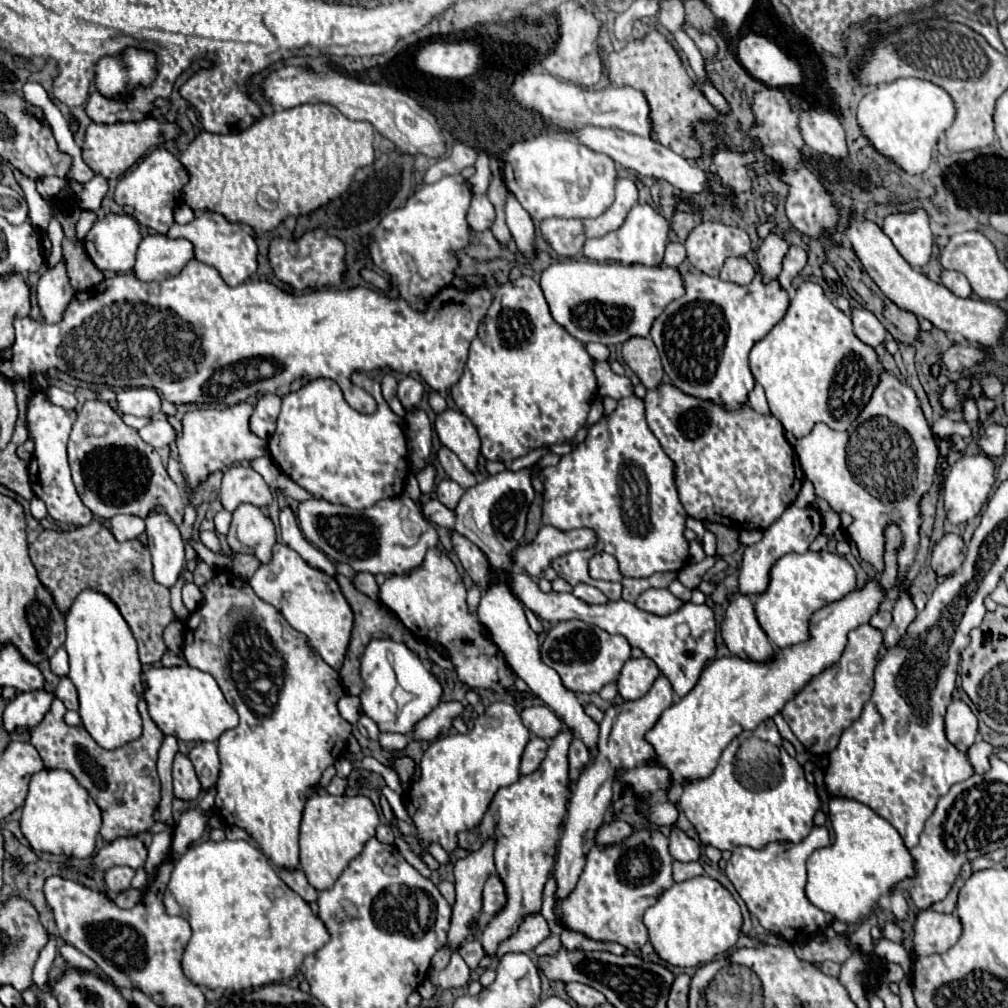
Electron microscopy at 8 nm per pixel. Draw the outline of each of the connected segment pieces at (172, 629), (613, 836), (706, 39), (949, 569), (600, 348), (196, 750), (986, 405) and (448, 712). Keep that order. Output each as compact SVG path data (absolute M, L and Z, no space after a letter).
M174 620L170 622L166 628L164 628L164 644L168 650L180 654L182 650L182 630L184 630L184 624Z
M614 820L614 822L602 824L596 840L598 840L598 844L616 844L632 834L634 834L634 828L630 824L622 822L622 820Z
M684 24L684 30L686 30L688 36L696 42L696 46L698 46L698 50L704 54L704 58L714 58L714 56L716 56L718 46L716 46L716 40L714 40L712 34L700 32L700 30L696 30L696 28L690 26L690 24Z
M946 534L942 540L934 546L932 550L932 570L940 576L946 578L960 570L964 562L964 542L958 534Z
M586 344L586 350L588 350L588 354L596 360L596 362L604 362L604 360L608 360L608 356L610 356L610 352L608 352L608 348L604 346L604 344Z
M200 742L188 752L188 758L194 764L194 770L196 770L196 776L202 784L202 788L206 788L206 790L212 788L218 780L218 770L220 770L216 744L214 742Z
M984 396L976 398L976 402L978 402L978 410L980 410L980 420L986 420L988 414L996 408L996 400L988 400Z
M440 702L438 708L434 708L426 718L422 718L416 724L414 736L418 740L434 742L438 736L446 736L446 732L452 728L452 720L464 712L462 702Z

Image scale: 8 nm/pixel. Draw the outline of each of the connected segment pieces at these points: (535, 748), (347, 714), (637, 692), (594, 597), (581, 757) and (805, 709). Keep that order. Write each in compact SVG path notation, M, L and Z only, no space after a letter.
M532 736L524 754L522 754L522 764L520 764L520 772L522 774L532 774L544 760L546 756L546 750L548 750L548 744L538 738L538 736Z
M344 696L340 702L338 702L338 708L342 712L342 718L348 720L350 724L356 724L358 718L360 718L360 698L358 696Z
M642 656L642 658L630 658L624 668L622 674L618 678L618 692L624 700L638 700L642 698L652 682L660 676L658 666L654 664L654 660Z
M578 584L574 586L574 592L572 592L576 598L588 602L588 604L600 604L600 602L608 602L608 598L594 586L588 586L588 584Z
M576 736L574 740L572 740L572 744L570 744L570 768L572 770L584 770L586 768L586 764L592 760L592 756L590 756L590 750L586 748L586 744Z
M868 624L852 630L848 634L848 644L840 660L828 666L824 672L814 676L792 700L782 708L784 720L792 728L794 736L804 744L810 754L826 756L830 754L840 740L840 734L860 716L864 702L872 694L872 672L878 658L878 648L882 646L882 634Z

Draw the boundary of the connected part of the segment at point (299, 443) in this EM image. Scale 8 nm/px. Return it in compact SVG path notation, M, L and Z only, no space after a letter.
M362 372L352 374L352 384L364 388L368 394L374 396L378 410L374 414L360 414L356 412L346 400L340 386L334 380L318 378L310 384L302 386L298 392L292 392L282 398L282 412L276 422L276 432L268 442L268 450L280 470L290 476L298 486L332 504L344 504L348 508L364 510L374 506L378 500L394 498L404 492L406 476L410 472L408 464L408 450L406 450L406 436L402 430L402 418L390 410L386 400L382 398L380 384L368 378Z

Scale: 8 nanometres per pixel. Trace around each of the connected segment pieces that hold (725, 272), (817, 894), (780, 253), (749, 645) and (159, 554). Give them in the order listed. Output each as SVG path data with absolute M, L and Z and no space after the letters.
M728 258L720 270L720 278L736 284L748 284L754 278L754 268L746 258Z
M832 798L830 822L834 842L826 848L818 848L806 862L806 898L822 912L832 914L838 922L862 924L884 894L892 892L898 882L914 878L914 860L898 830L862 802Z
M772 232L762 240L758 248L758 264L760 264L760 274L764 276L766 282L778 278L786 252L788 252L788 242L780 234Z
M738 592L730 596L730 606L722 622L722 636L728 650L742 660L770 662L776 654L774 646L754 616L750 598Z
M156 506L146 516L146 534L148 550L154 564L154 578L158 584L170 588L172 584L176 584L180 570L186 562L182 534L160 506Z

